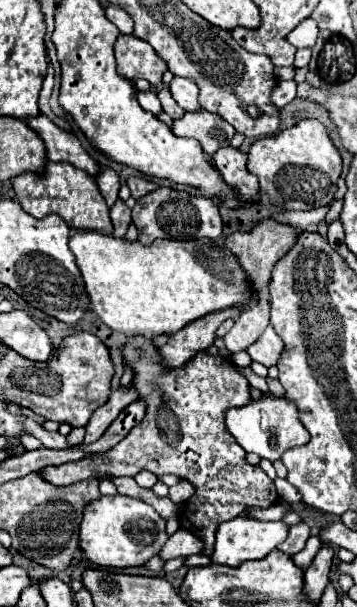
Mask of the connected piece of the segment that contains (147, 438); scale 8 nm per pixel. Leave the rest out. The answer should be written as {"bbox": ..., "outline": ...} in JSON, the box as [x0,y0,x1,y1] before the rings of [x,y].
{"bbox":[41,334,279,554],"outline":[[[137,334],[131,336],[129,342],[123,344],[121,356],[125,360],[125,366],[133,370],[131,388],[139,394],[141,400],[145,400],[147,410],[143,420],[111,450],[83,458],[77,462],[67,462],[61,466],[47,466],[41,470],[41,474],[53,482],[53,484],[71,484],[87,478],[103,478],[107,474],[111,476],[135,476],[141,470],[149,470],[153,474],[175,474],[185,480],[189,480],[195,486],[195,494],[185,504],[187,510],[179,512],[181,528],[197,534],[203,538],[203,554],[211,554],[211,546],[215,542],[215,526],[219,526],[225,520],[231,520],[235,516],[241,516],[247,506],[261,506],[267,508],[279,500],[279,494],[273,486],[273,480],[259,470],[259,466],[251,466],[245,460],[245,450],[235,442],[235,438],[229,434],[223,418],[223,410],[229,406],[243,406],[251,400],[249,396],[249,382],[245,376],[241,376],[229,360],[219,360],[211,356],[207,350],[197,352],[185,366],[171,368],[159,360],[159,348],[153,344],[149,336]]]}

